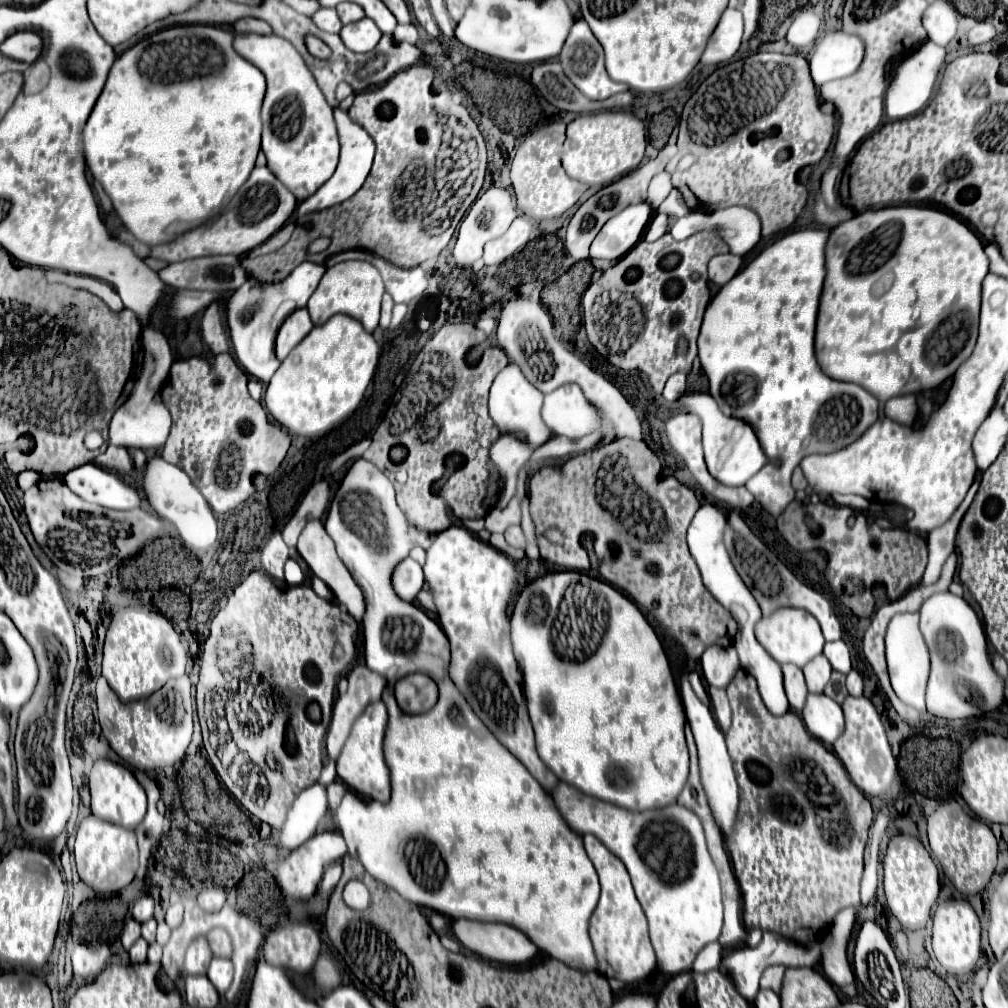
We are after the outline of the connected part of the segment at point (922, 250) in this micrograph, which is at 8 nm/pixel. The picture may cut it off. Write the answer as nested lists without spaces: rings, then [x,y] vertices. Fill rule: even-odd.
[[[929,205],[887,206],[879,210],[865,210],[845,222],[839,222],[829,232],[829,240],[825,244],[825,284],[819,300],[819,312],[817,312],[817,330],[815,330],[815,356],[823,372],[827,372],[829,378],[841,380],[841,382],[853,382],[867,392],[871,392],[881,404],[889,398],[903,396],[903,394],[917,394],[925,390],[933,390],[939,384],[943,384],[947,378],[955,374],[955,370],[971,356],[975,342],[977,342],[977,326],[979,326],[979,304],[981,304],[981,282],[987,276],[989,264],[987,256],[983,252],[981,240],[955,216]]]

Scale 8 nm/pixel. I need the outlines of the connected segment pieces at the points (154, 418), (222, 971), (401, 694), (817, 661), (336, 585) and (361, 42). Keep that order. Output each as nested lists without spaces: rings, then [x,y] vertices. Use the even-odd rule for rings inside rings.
[[[145,358],[143,368],[141,368],[141,376],[137,380],[139,384],[135,384],[131,396],[113,414],[113,420],[109,426],[109,440],[107,440],[109,444],[125,446],[125,448],[141,448],[141,450],[163,448],[169,428],[171,428],[171,414],[169,414],[167,406],[163,404],[161,394],[149,390],[149,386],[147,386],[153,372],[155,372],[155,362],[151,358]]]
[[[213,958],[207,970],[207,978],[215,984],[219,994],[225,994],[227,988],[231,986],[233,980],[233,964],[231,960],[223,960],[223,958]]]
[[[409,674],[395,684],[395,698],[403,712],[429,712],[437,702],[437,684],[427,674]]]
[[[819,654],[807,666],[803,666],[803,674],[805,674],[805,682],[807,682],[809,692],[821,694],[825,684],[829,682],[831,664],[829,664],[829,660],[823,654]]]
[[[309,520],[309,522],[305,524],[305,528],[303,528],[301,536],[299,536],[299,542],[297,542],[297,550],[299,550],[301,558],[307,562],[307,566],[311,568],[311,572],[313,572],[315,576],[319,576],[319,578],[331,588],[331,592],[335,594],[337,602],[339,602],[339,604],[345,604],[347,612],[349,612],[357,622],[361,622],[363,616],[365,616],[363,592],[361,592],[361,588],[357,586],[357,582],[353,580],[353,576],[349,574],[349,570],[345,568],[345,564],[341,562],[341,558],[337,556],[335,544],[333,544],[333,540],[329,538],[329,534],[325,532],[321,520]]]
[[[363,18],[359,22],[347,24],[339,32],[343,44],[353,52],[369,52],[381,40],[381,30],[375,26],[373,20]]]

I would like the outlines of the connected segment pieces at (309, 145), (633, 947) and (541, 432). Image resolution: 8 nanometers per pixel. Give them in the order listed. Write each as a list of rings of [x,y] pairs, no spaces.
[[[235,34],[233,48],[267,78],[267,94],[261,108],[261,150],[267,156],[267,168],[275,172],[299,202],[303,202],[313,196],[337,168],[339,142],[333,110],[323,92],[319,92],[305,60],[285,38],[277,34]]]
[[[585,834],[583,840],[585,840],[587,856],[591,858],[601,882],[601,900],[589,920],[589,938],[591,938],[595,956],[605,958],[605,962],[615,972],[615,976],[609,976],[609,978],[617,978],[627,984],[645,980],[649,974],[657,970],[657,960],[655,960],[653,946],[649,942],[647,918],[643,914],[641,904],[635,898],[625,864],[619,858],[615,858],[595,836]]]
[[[507,364],[493,380],[491,394],[489,394],[489,416],[495,422],[495,426],[499,428],[499,436],[489,448],[489,458],[495,466],[495,470],[499,472],[497,486],[501,492],[501,500],[499,500],[501,510],[509,504],[509,500],[517,492],[519,470],[533,456],[533,452],[551,438],[551,430],[545,426],[545,422],[541,418],[542,404],[543,394],[523,376],[523,372],[519,370],[517,364]]]

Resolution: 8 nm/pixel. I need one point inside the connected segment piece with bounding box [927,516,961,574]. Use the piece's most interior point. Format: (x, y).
(941, 540)

